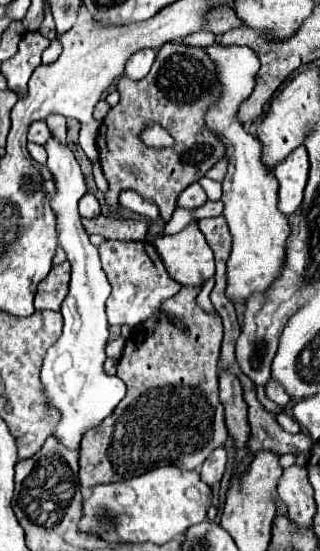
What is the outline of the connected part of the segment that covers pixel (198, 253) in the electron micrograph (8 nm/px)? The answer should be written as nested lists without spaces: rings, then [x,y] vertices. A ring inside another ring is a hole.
[[[198,220],[172,236],[154,240],[168,274],[184,286],[202,286],[206,278],[214,276],[214,256],[206,238],[198,230]]]

